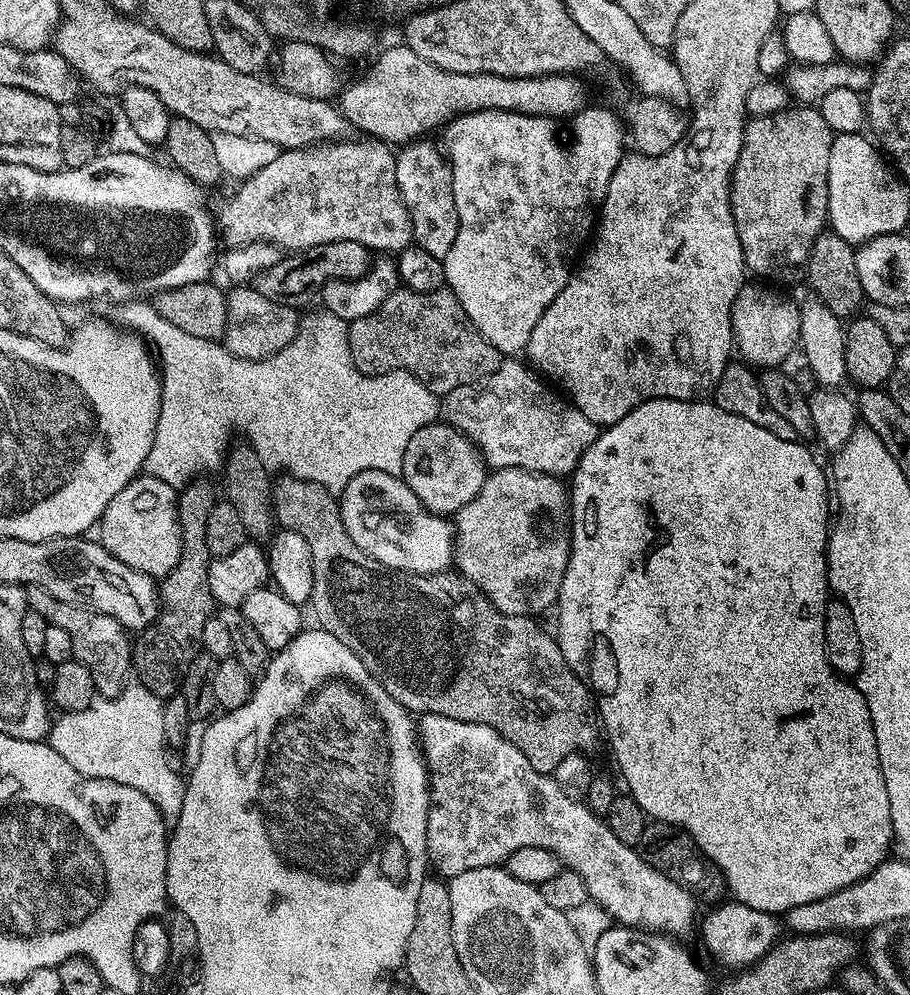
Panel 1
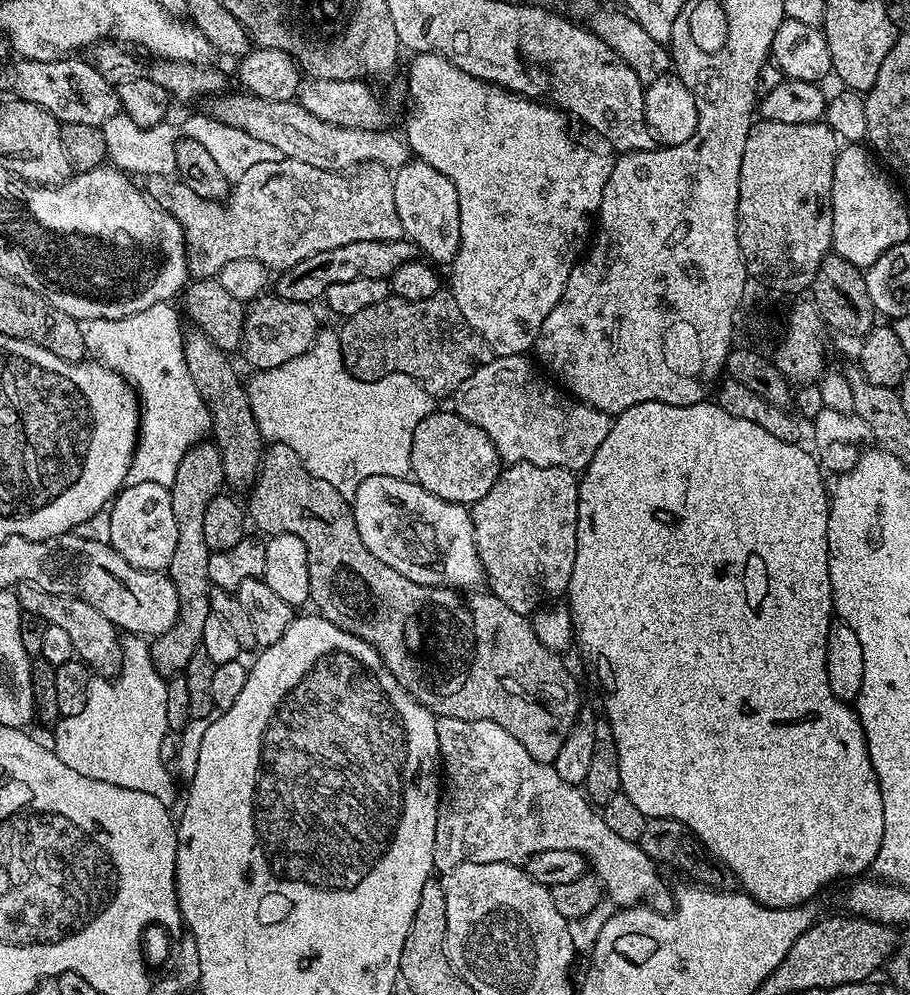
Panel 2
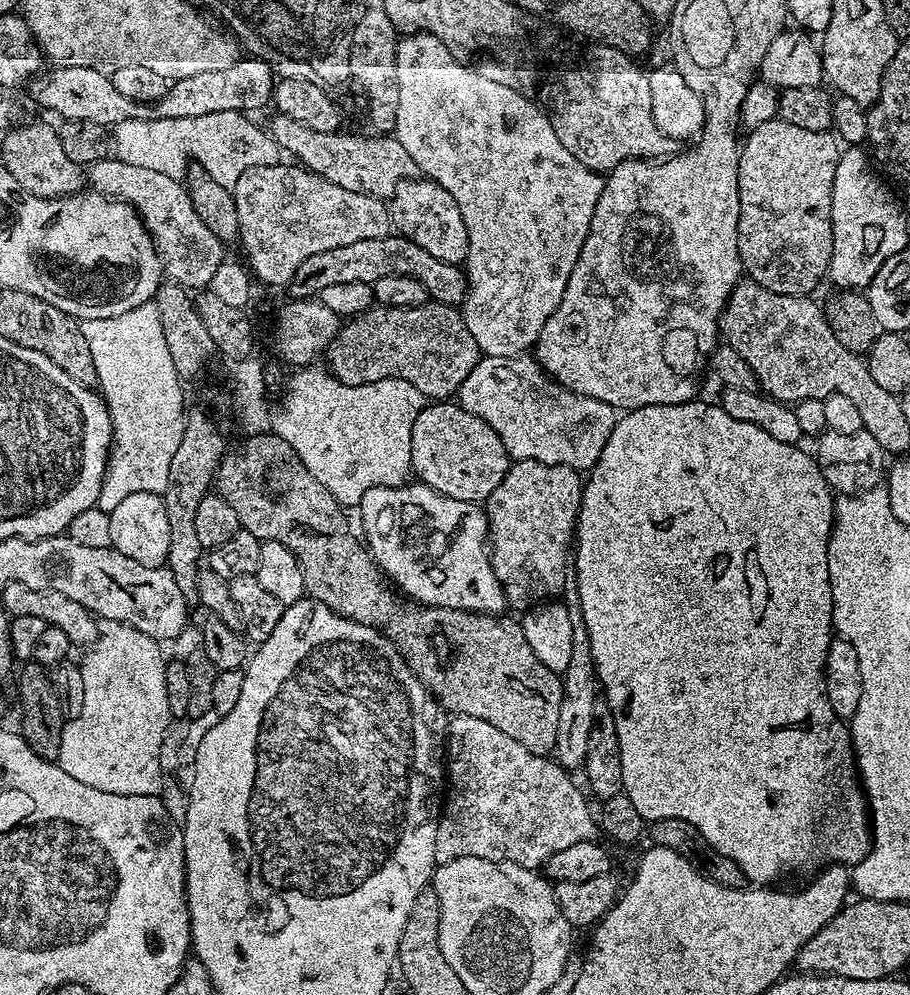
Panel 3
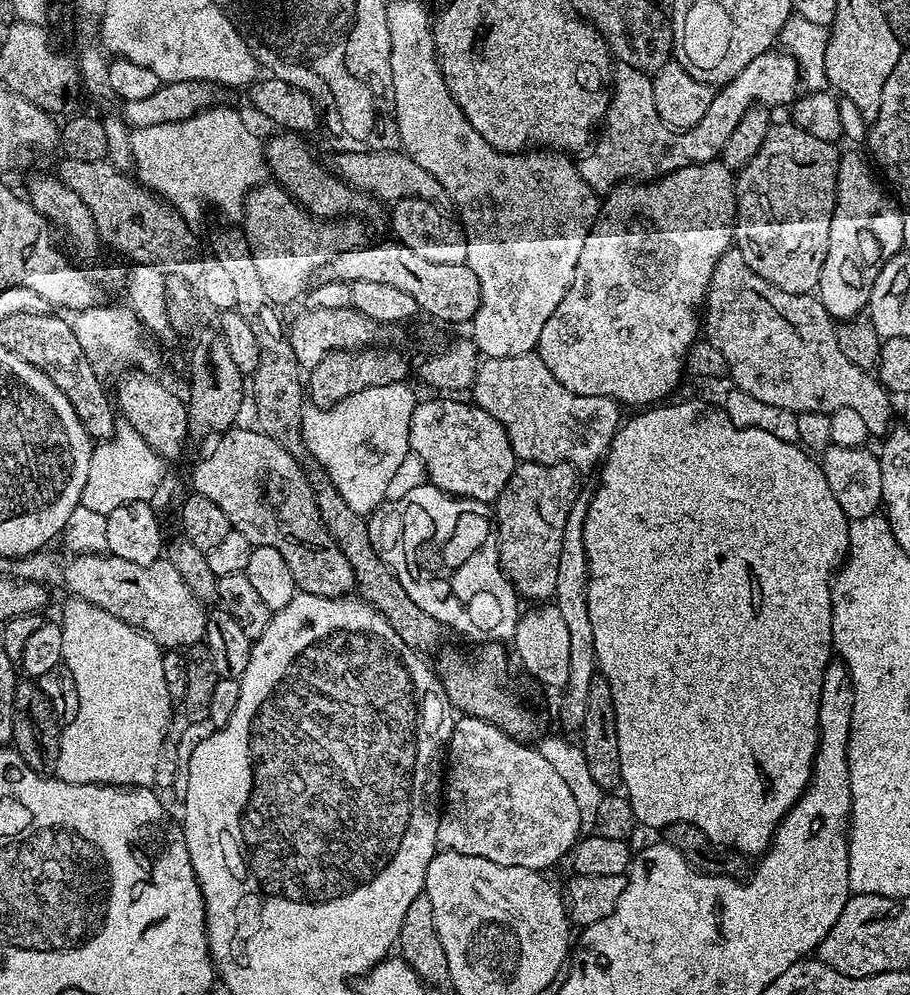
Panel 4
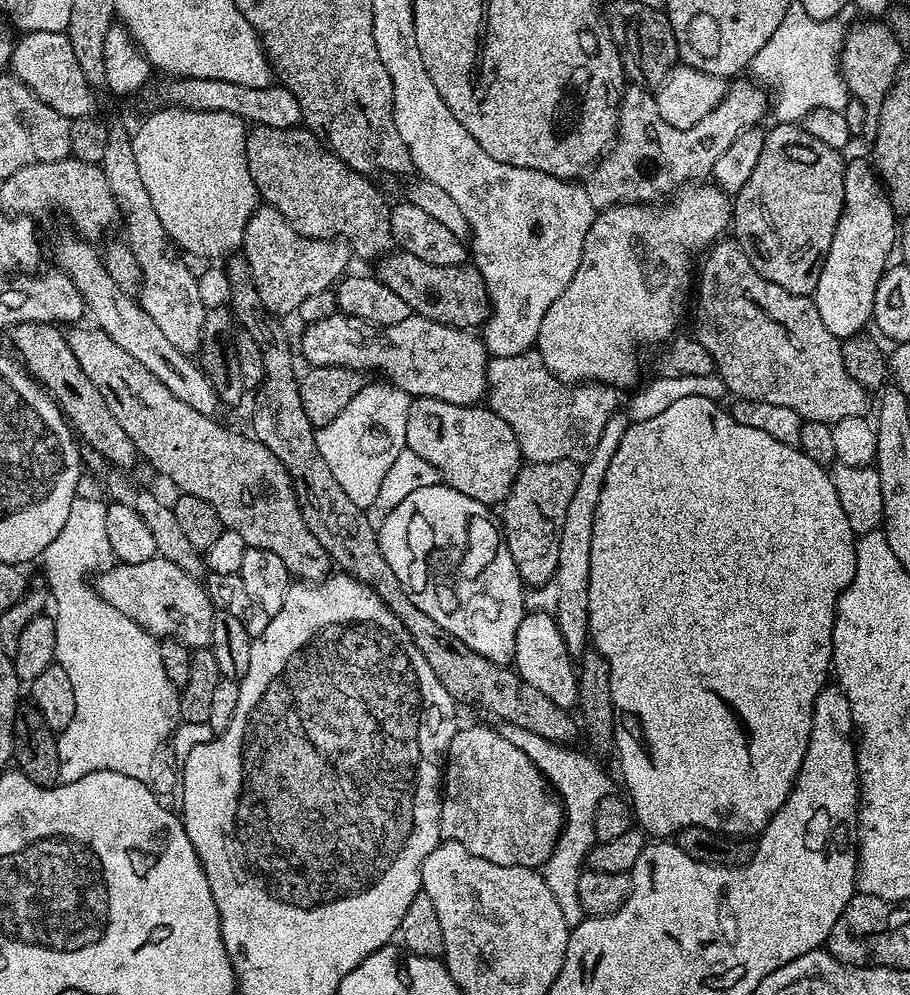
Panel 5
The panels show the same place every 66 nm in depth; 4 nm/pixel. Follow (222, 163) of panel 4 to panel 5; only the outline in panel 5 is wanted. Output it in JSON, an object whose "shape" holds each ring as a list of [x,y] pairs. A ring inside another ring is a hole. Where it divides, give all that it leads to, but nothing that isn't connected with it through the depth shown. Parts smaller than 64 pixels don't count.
{"shape":[[[175,106],[161,107],[161,112],[156,112],[153,116],[148,116],[144,120],[144,125],[140,129],[135,129],[132,137],[135,161],[138,162],[139,173],[142,176],[142,183],[146,186],[146,191],[150,194],[150,201],[153,203],[154,210],[161,218],[162,226],[169,239],[181,253],[189,252],[192,256],[205,256],[208,262],[216,262],[221,258],[227,258],[239,253],[244,247],[244,231],[250,222],[252,213],[258,207],[258,193],[256,183],[251,177],[248,169],[248,158],[246,156],[246,144],[248,142],[248,132],[246,131],[245,121],[240,120],[234,114],[225,112],[195,112],[189,108],[177,108]]]}

